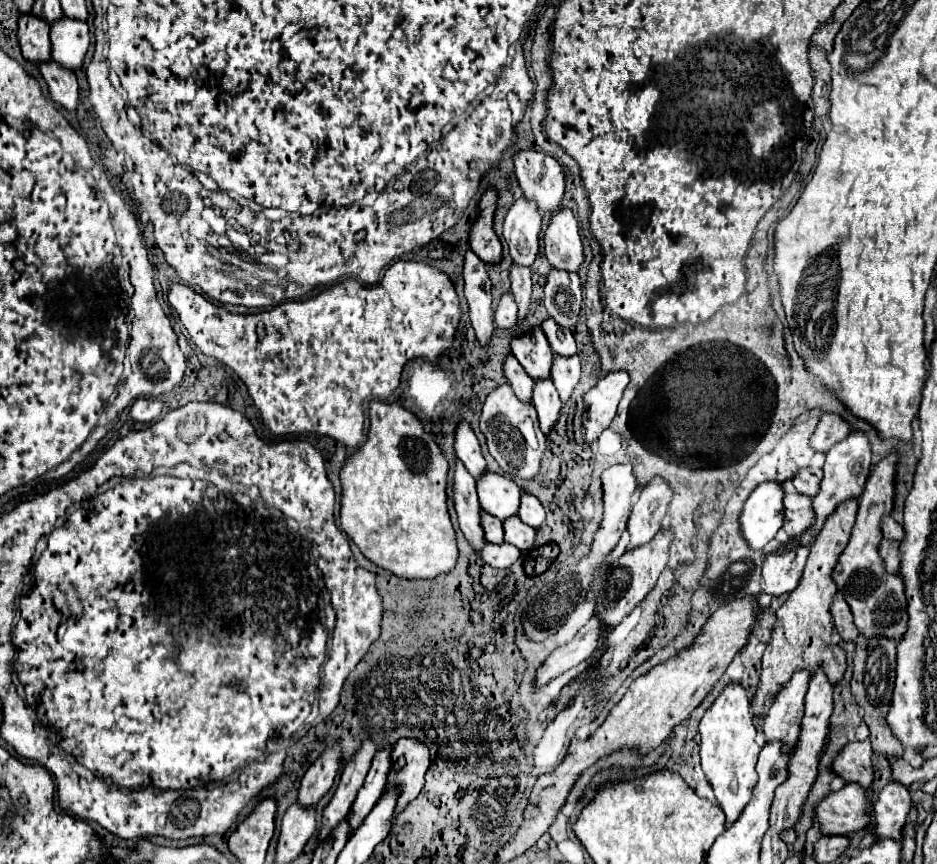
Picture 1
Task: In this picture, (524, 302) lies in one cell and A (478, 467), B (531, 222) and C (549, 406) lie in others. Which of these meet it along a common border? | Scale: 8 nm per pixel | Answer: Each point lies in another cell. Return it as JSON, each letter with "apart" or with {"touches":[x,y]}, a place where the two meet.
{"A":"apart","B":{"touches":[521,266]},"C":"apart"}

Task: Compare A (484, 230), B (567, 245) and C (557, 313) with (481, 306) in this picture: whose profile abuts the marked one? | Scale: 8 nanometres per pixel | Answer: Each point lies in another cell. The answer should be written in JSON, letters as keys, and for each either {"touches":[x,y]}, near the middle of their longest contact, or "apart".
{"A":{"touches":[478,256]},"B":"apart","C":"apart"}

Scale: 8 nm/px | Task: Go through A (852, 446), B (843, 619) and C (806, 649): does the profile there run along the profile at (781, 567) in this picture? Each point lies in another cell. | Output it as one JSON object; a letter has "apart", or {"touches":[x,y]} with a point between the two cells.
{"A":{"touches":[797,545]},"B":"apart","C":{"touches":[802,570]}}

